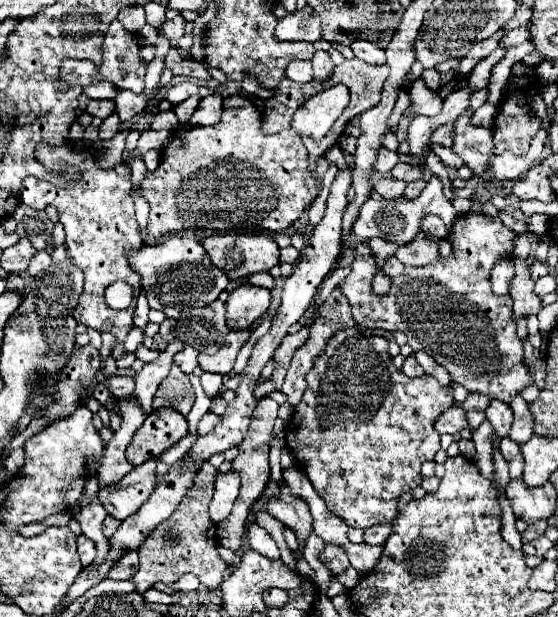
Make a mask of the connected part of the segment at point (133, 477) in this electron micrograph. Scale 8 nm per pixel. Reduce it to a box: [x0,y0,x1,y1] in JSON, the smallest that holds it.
[98,459,155,519]

